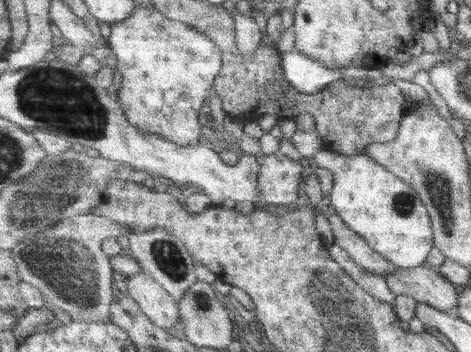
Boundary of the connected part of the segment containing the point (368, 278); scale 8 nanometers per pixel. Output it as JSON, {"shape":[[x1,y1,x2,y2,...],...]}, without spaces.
{"shape":[[335,242,330,245,328,249,333,259,337,260,338,264,341,264,345,272,349,273,349,275,361,285,361,288,366,290,366,293,370,293,371,296,376,297,377,300,395,305,398,295,390,290,389,284,384,276,365,269,350,256,350,253,346,249]]}

